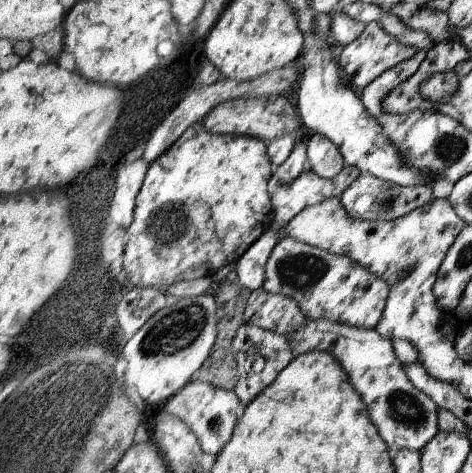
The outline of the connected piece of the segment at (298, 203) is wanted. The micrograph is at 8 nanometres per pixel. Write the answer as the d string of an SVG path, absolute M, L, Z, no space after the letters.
M344 165L341 171L332 178L325 179L314 171L304 172L296 177L289 185L282 185L272 195L275 205L276 218L272 223L272 230L282 232L291 219L307 207L322 203L330 197L340 198L356 180L362 176L358 167Z

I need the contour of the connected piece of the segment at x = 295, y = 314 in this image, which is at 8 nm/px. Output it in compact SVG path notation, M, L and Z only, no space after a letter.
M254 289L244 302L243 322L252 323L279 335L290 334L308 319L298 303L289 296Z

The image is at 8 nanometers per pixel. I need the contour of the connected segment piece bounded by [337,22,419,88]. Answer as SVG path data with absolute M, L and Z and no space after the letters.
M371 22L350 44L344 47L337 60L349 86L364 88L385 70L392 68L403 60L408 60L418 51L417 46L400 44L394 36L384 31L378 23Z

